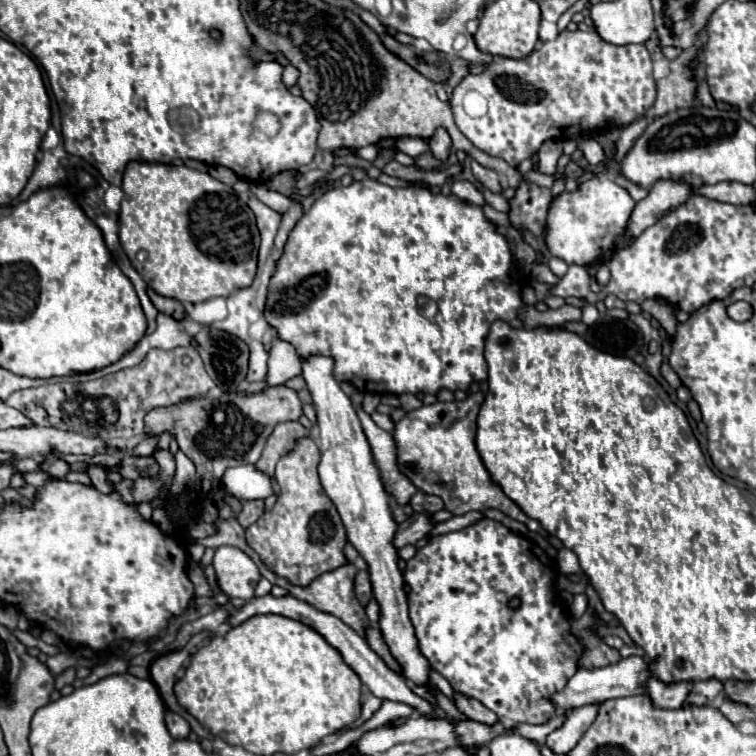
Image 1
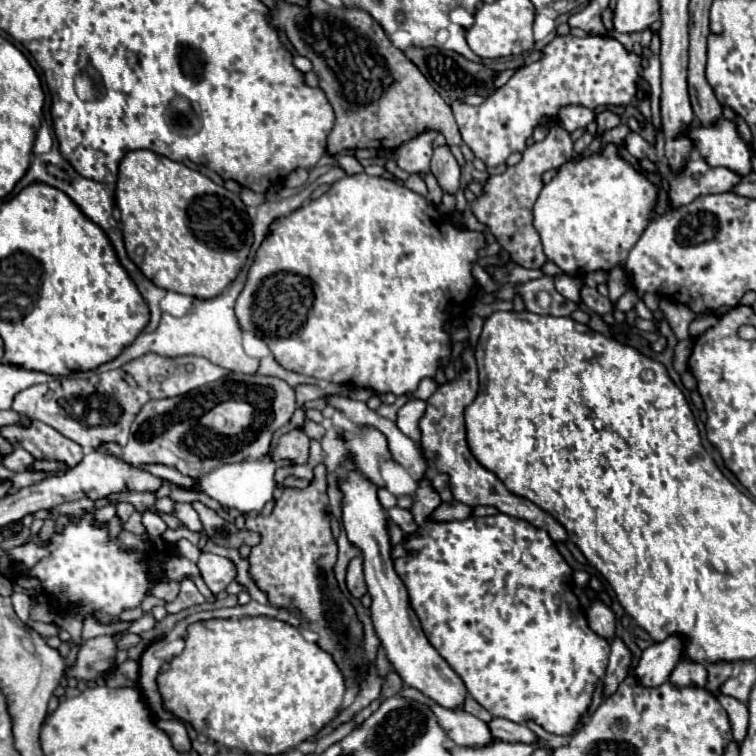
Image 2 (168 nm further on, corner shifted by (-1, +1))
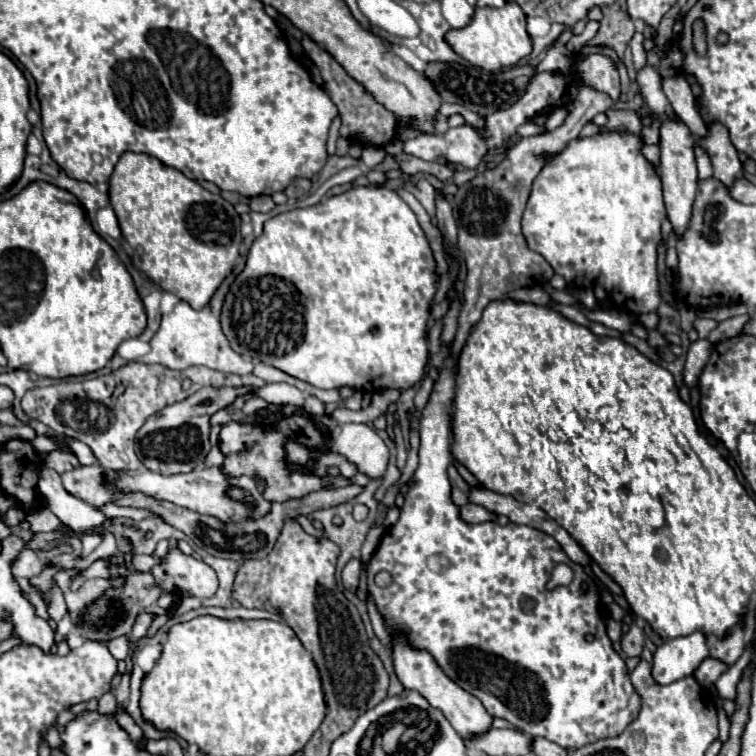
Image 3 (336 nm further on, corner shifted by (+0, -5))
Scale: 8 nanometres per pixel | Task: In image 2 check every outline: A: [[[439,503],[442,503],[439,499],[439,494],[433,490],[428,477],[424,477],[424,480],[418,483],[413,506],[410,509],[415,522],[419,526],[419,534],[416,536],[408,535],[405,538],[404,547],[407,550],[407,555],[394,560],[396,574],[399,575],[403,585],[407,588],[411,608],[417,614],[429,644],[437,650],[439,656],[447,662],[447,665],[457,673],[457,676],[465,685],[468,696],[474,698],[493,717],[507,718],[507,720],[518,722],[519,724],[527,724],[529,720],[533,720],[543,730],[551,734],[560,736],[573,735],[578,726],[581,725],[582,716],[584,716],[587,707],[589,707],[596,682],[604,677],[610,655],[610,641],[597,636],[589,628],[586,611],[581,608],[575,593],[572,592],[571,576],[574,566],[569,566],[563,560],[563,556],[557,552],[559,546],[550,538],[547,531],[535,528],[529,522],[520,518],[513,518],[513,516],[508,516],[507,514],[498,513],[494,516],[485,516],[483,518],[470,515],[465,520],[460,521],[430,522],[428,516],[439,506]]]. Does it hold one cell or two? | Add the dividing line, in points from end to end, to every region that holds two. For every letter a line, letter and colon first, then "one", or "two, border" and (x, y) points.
A: one

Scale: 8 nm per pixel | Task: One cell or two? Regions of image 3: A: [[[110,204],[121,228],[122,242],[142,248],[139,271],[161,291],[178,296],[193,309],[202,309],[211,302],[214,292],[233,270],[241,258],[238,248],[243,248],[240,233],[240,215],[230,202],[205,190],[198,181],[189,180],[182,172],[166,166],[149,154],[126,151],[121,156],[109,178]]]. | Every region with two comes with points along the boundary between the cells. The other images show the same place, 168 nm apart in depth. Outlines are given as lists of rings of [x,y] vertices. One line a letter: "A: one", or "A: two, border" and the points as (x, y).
A: one

